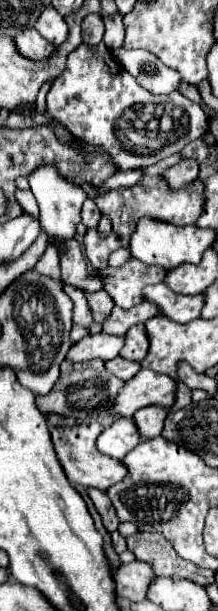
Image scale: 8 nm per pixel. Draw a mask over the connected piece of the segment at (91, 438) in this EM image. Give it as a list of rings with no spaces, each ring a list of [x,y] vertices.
[[[91,421],[91,423],[67,427],[67,429],[51,429],[51,437],[53,437],[57,459],[63,465],[63,471],[71,483],[107,491],[111,485],[115,485],[115,481],[121,481],[127,475],[127,467],[119,459],[111,459],[111,457],[99,453],[99,449],[95,449],[95,441],[101,431],[103,431],[103,427],[95,421]]]

